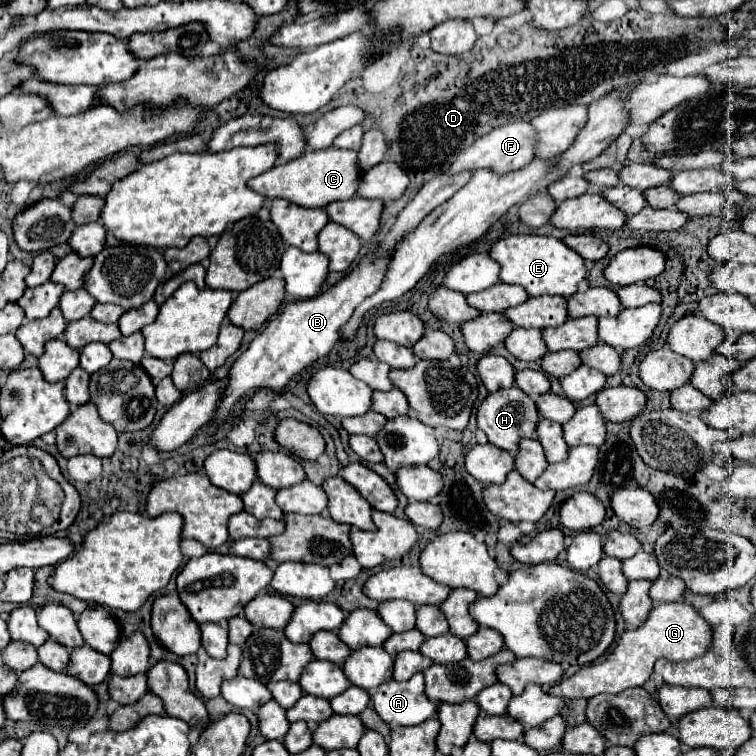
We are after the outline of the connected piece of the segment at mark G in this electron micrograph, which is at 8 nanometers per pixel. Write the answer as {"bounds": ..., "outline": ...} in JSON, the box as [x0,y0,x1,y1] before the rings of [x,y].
{"bounds":[549,602,713,698],"outline":[[[671,602],[653,606],[647,622],[641,628],[625,630],[615,650],[601,662],[581,668],[571,678],[549,688],[549,694],[561,698],[593,698],[597,694],[609,692],[619,694],[627,688],[643,686],[653,674],[653,664],[659,658],[665,660],[693,660],[703,656],[713,642],[713,628],[701,618],[701,614],[687,602]]]}

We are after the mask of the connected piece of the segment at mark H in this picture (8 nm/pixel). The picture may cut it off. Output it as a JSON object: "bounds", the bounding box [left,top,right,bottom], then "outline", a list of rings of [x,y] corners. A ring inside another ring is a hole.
{"bounds":[477,386,539,452],"outline":[[[511,386],[511,388],[501,388],[497,392],[491,392],[481,406],[477,408],[477,424],[479,428],[487,434],[489,444],[503,448],[507,452],[517,452],[519,450],[519,442],[523,438],[531,438],[537,440],[537,422],[539,422],[539,412],[537,406],[533,402],[533,398],[529,398],[521,388]]]}

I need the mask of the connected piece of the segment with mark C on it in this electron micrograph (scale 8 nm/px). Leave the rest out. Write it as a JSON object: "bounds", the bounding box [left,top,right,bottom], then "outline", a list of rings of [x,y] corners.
{"bounds":[251,148,363,208],"outline":[[[339,148],[309,150],[297,160],[275,166],[273,170],[255,176],[251,180],[251,190],[267,198],[287,198],[303,208],[325,208],[331,202],[353,198],[357,194],[361,172],[363,170],[357,164],[355,150],[339,150]]]}

